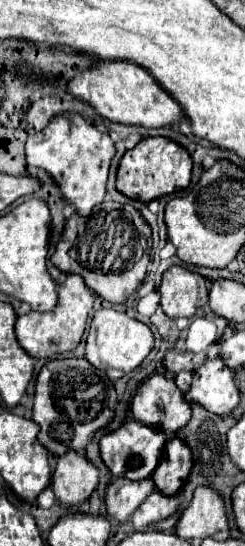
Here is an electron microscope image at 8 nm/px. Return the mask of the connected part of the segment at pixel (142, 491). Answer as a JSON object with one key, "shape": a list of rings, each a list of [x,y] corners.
{"shape":[[[115,478],[105,494],[107,514],[119,522],[127,522],[131,514],[139,508],[139,504],[155,490],[155,482],[151,478],[145,480],[127,480]]]}

